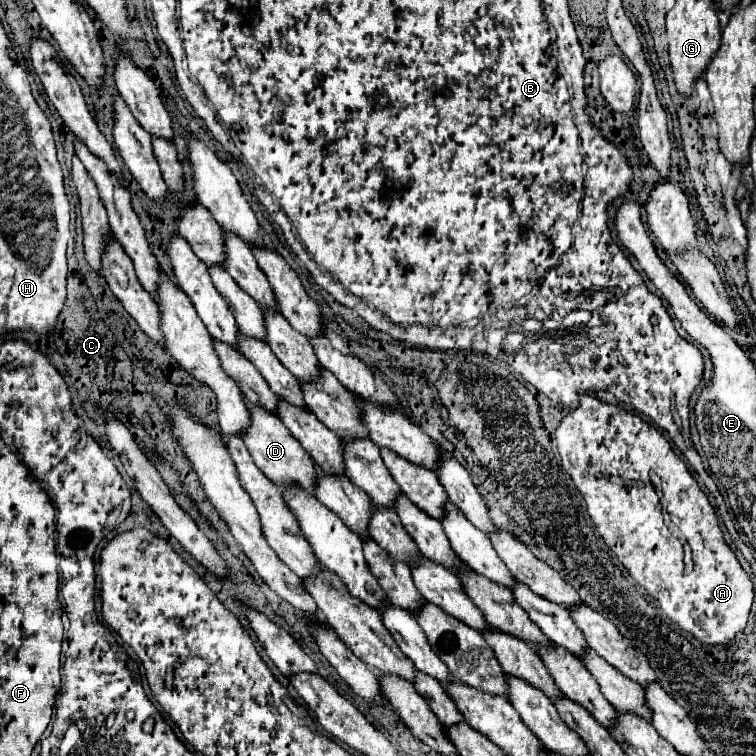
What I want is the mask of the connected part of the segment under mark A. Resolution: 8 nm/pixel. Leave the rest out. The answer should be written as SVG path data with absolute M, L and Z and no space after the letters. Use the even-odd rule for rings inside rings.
M582 395L578 409L568 413L556 429L556 443L562 457L562 467L582 493L598 533L610 551L622 561L634 581L660 603L662 611L680 629L692 633L698 641L706 645L724 645L734 639L734 635L746 627L754 599L752 581L738 563L730 545L724 541L724 533L706 493L690 475L686 463L672 451L666 437L638 415L620 409L618 405L608 405L592 399L590 395ZM650 471L662 481L662 491L668 501L666 511L672 527L664 523L662 506L650 481Z

